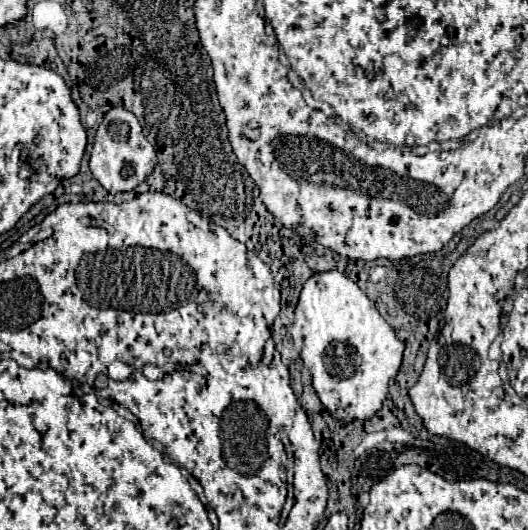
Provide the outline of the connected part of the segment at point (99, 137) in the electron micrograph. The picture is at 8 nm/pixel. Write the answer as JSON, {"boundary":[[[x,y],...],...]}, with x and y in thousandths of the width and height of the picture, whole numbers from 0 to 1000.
{"boundary":[[[235,200],[212,204],[189,230],[178,257],[178,279],[170,291],[170,321],[178,336],[205,362],[220,366],[220,362],[254,358],[265,343],[277,340],[277,332],[288,328],[292,313],[295,313],[295,283],[269,253],[269,238],[261,223]]]}

